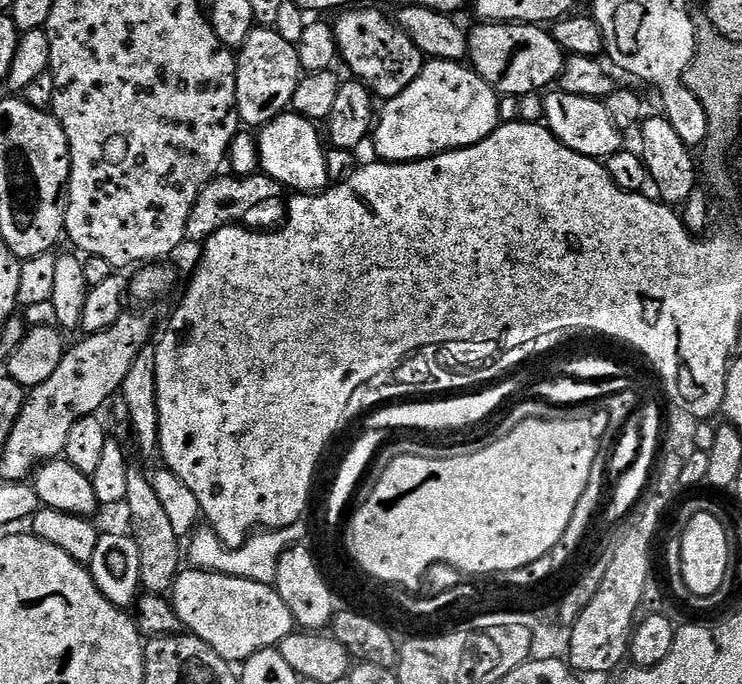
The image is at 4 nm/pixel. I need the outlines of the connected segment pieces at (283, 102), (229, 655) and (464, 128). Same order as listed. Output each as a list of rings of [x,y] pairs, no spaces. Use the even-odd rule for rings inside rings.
[[[249,42],[239,49],[237,56],[240,57],[235,57],[234,60],[236,65],[234,112],[241,125],[249,124],[253,130],[259,130],[271,120],[285,115],[289,111],[295,90],[302,81],[300,61],[291,51],[285,50],[279,43],[276,44]]]
[[[189,567],[187,570],[181,571],[180,575],[176,577],[176,581],[173,582],[170,601],[183,627],[191,635],[206,642],[206,646],[213,648],[223,660],[229,662],[249,660],[251,656],[262,650],[277,647],[294,632],[290,609],[271,584],[254,582],[237,576],[227,576],[221,572],[203,572],[200,568]]]
[[[428,67],[432,68],[425,72],[423,69],[402,94],[383,105],[384,113],[381,116],[379,113],[370,136],[370,143],[376,147],[381,161],[409,164],[412,160],[429,160],[444,152],[459,152],[485,140],[498,126],[500,108],[493,89],[481,86],[471,75],[459,76],[452,69],[455,67]]]

